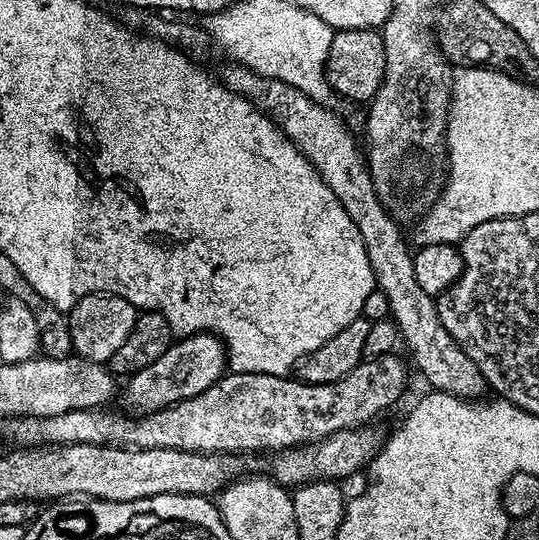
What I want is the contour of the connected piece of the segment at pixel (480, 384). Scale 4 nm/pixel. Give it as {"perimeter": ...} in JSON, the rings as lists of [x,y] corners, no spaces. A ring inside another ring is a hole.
{"perimeter":[[[231,62],[226,66],[230,67],[223,69],[222,75],[220,74],[221,82],[226,84],[228,90],[235,91],[236,94],[249,99],[255,107],[265,111],[278,124],[279,131],[288,136],[295,147],[301,151],[302,158],[307,159],[315,167],[318,175],[332,189],[332,193],[336,193],[336,197],[344,205],[348,215],[352,217],[356,229],[360,229],[364,249],[368,253],[368,259],[374,270],[374,282],[377,290],[382,291],[384,297],[388,297],[390,318],[398,326],[401,342],[404,347],[406,343],[407,349],[410,350],[411,356],[409,355],[409,358],[412,363],[412,358],[414,358],[419,373],[431,383],[429,386],[435,391],[443,391],[449,395],[471,401],[481,400],[485,396],[482,394],[488,391],[484,373],[480,373],[476,361],[472,361],[472,357],[468,357],[468,353],[464,353],[464,349],[460,349],[460,345],[456,345],[452,333],[448,333],[448,329],[444,329],[444,325],[440,321],[435,296],[428,294],[424,289],[420,289],[420,284],[416,281],[414,256],[411,248],[406,248],[406,239],[402,236],[403,228],[382,208],[382,202],[379,201],[378,194],[374,192],[374,182],[370,176],[369,166],[364,162],[363,148],[362,151],[358,148],[358,143],[354,140],[353,133],[346,128],[345,121],[336,112],[329,111],[329,106],[326,103],[317,103],[312,97],[300,93],[300,89],[296,89],[284,81],[266,79],[262,75],[257,75],[252,69],[243,67],[241,63]]]}

